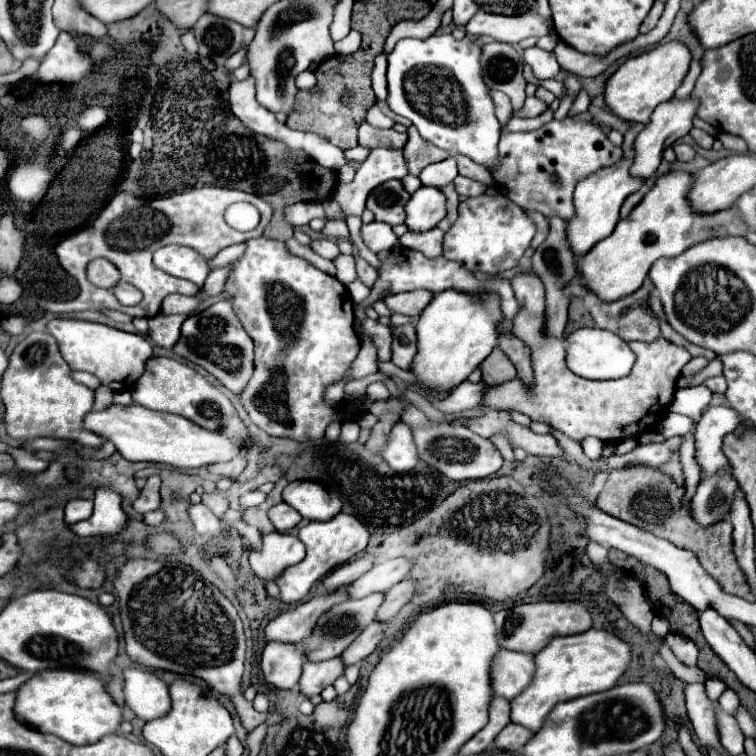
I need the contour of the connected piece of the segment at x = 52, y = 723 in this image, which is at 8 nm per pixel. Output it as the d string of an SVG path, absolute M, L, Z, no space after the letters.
M54 669L32 675L16 691L14 717L40 733L56 735L72 745L88 745L120 727L122 709L112 701L98 677L90 673Z

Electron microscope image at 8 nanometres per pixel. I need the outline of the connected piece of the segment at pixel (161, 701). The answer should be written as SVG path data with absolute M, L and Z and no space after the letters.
M124 669L124 695L126 705L144 721L152 721L170 711L168 685L152 671Z

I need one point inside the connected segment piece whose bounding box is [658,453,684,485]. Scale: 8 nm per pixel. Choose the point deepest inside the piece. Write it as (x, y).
(672, 468)

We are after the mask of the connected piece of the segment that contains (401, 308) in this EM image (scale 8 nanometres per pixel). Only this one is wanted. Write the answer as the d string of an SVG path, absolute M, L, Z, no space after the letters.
M410 291L410 293L398 293L398 295L388 295L384 299L386 307L392 313L402 313L408 317L418 317L422 309L430 303L432 293L426 291Z

